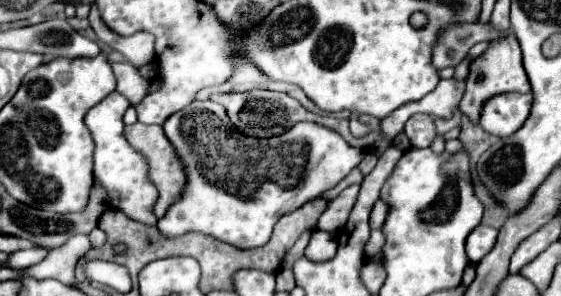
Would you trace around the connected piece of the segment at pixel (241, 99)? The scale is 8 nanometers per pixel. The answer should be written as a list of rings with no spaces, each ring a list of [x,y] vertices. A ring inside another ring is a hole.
[[[248,90],[248,92],[234,92],[234,94],[212,94],[210,100],[214,102],[220,102],[228,108],[228,114],[248,114],[248,134],[250,136],[258,136],[258,138],[270,138],[270,136],[278,136],[286,130],[292,128],[292,124],[296,122],[302,122],[302,120],[310,120],[310,122],[316,122],[316,124],[324,124],[332,130],[336,130],[350,146],[354,148],[360,148],[360,150],[370,150],[372,144],[376,140],[382,138],[380,134],[380,120],[372,118],[372,132],[366,136],[366,138],[354,138],[350,134],[350,128],[348,128],[348,120],[340,120],[340,118],[334,118],[334,116],[318,116],[318,114],[312,114],[308,112],[298,100],[290,98],[288,94],[282,94],[282,92],[268,92],[268,90]]]

